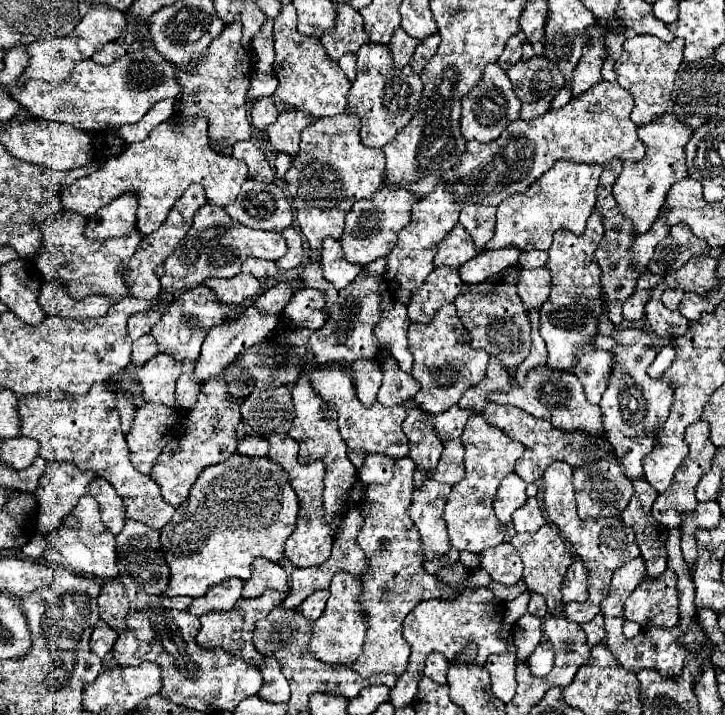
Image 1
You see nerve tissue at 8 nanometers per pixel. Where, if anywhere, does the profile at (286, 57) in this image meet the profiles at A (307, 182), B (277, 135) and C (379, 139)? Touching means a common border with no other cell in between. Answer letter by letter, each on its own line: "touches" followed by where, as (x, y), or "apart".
A: touches (329, 116)
B: touches (304, 112)
C: touches (346, 97)

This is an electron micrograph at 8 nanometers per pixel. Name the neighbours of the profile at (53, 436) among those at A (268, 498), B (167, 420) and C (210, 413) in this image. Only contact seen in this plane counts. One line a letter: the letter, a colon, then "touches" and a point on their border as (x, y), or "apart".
A: touches (169, 520)
B: touches (131, 460)
C: touches (160, 491)

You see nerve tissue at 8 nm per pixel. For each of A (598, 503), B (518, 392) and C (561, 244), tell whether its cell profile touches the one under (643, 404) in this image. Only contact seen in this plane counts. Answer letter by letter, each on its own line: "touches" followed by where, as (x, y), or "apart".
A: touches (621, 466)
B: touches (601, 418)
C: touches (599, 315)

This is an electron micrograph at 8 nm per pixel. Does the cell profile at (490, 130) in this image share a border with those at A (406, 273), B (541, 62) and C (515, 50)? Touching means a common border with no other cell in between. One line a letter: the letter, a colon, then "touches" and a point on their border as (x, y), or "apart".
A: touches (496, 137)
B: touches (515, 93)
C: touches (501, 67)

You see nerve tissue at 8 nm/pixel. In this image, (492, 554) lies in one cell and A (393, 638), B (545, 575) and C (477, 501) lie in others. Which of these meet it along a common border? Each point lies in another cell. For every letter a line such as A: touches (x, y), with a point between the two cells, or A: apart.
A: touches (487, 572)
B: touches (519, 557)
C: touches (491, 547)

